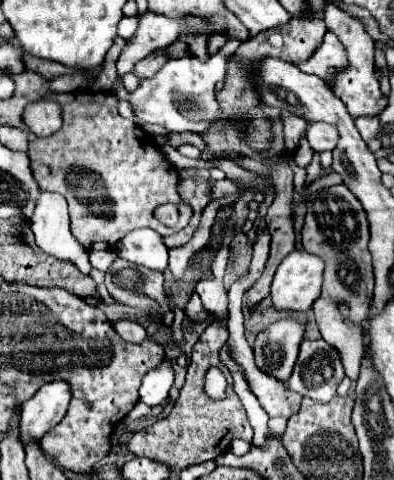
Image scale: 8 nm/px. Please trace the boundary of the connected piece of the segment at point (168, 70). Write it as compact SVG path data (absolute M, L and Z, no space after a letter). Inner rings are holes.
M229 39L209 61L199 61L197 57L181 57L167 61L161 71L149 79L139 79L135 91L129 93L129 103L135 111L137 123L145 125L163 125L169 131L205 131L207 117L203 113L219 113L215 101L215 81L225 79L227 57L239 47L241 41Z

